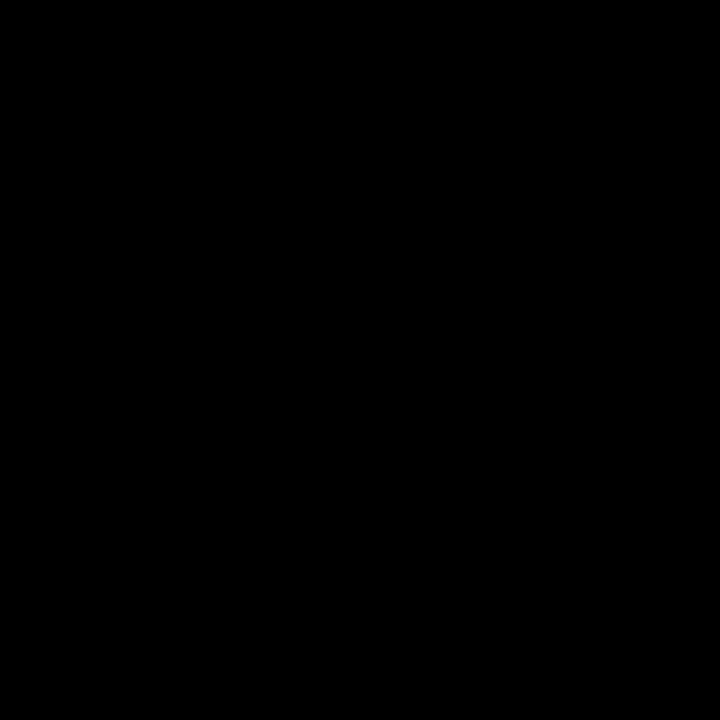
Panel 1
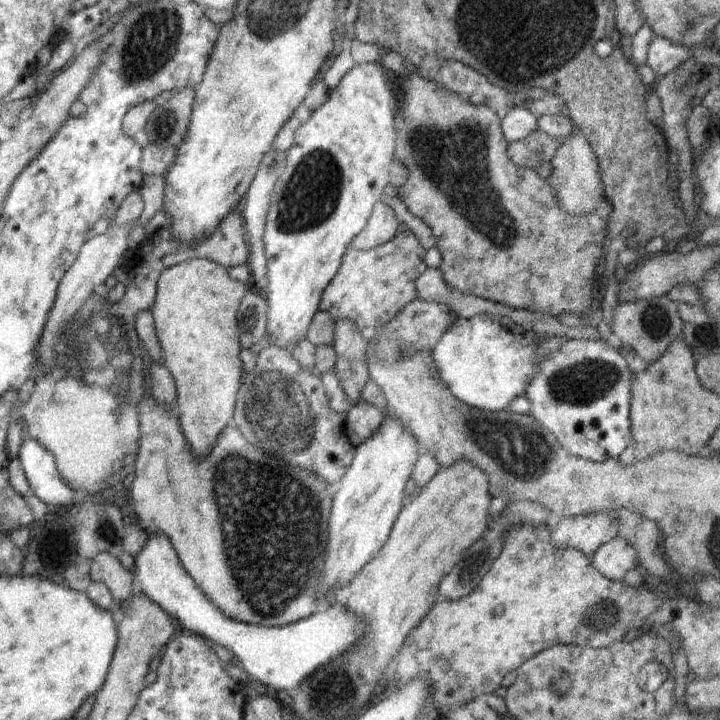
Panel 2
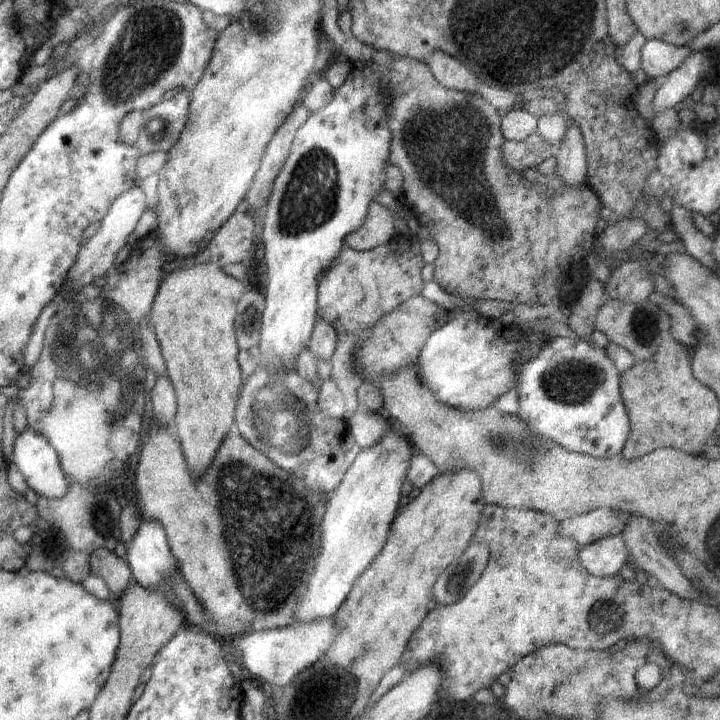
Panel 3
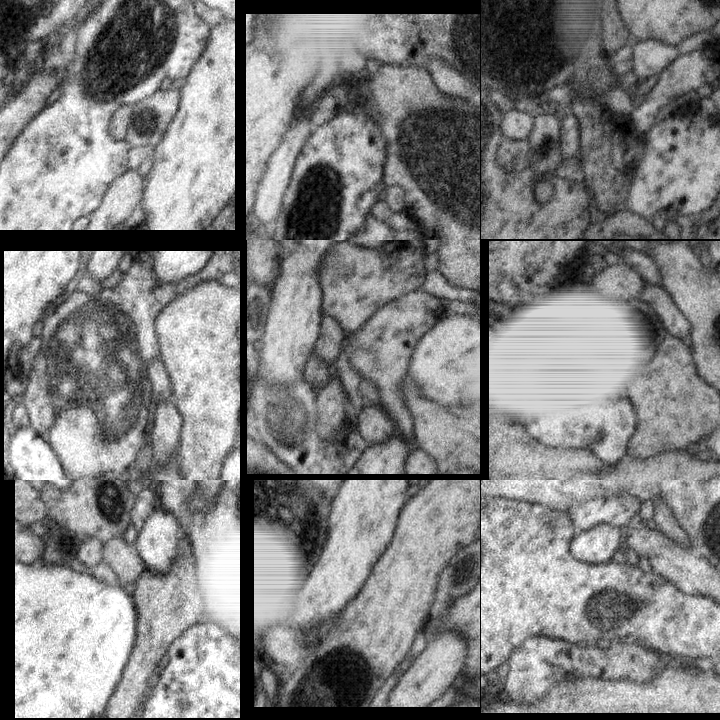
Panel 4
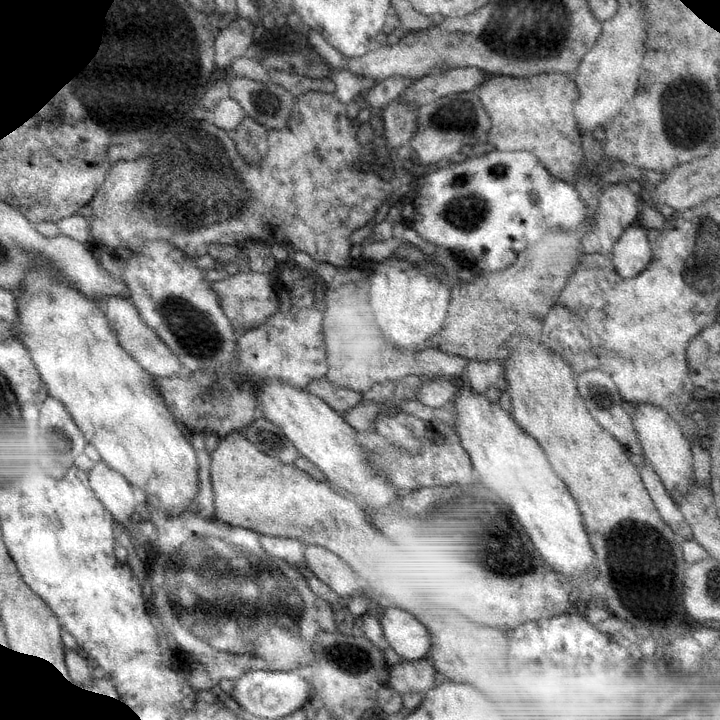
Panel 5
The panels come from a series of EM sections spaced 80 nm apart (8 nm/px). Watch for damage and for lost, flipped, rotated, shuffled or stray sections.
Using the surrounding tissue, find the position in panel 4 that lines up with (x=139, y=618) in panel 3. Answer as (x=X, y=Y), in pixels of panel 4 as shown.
(x=153, y=615)

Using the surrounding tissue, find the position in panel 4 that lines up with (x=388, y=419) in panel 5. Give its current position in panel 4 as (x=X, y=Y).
(x=329, y=406)

